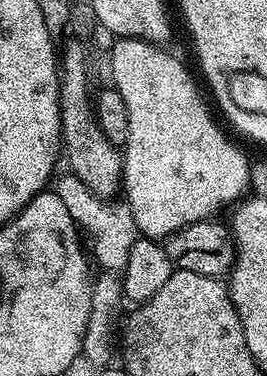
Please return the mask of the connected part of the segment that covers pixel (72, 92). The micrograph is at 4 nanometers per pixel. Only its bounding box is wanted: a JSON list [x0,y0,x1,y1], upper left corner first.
[58,38,123,200]

